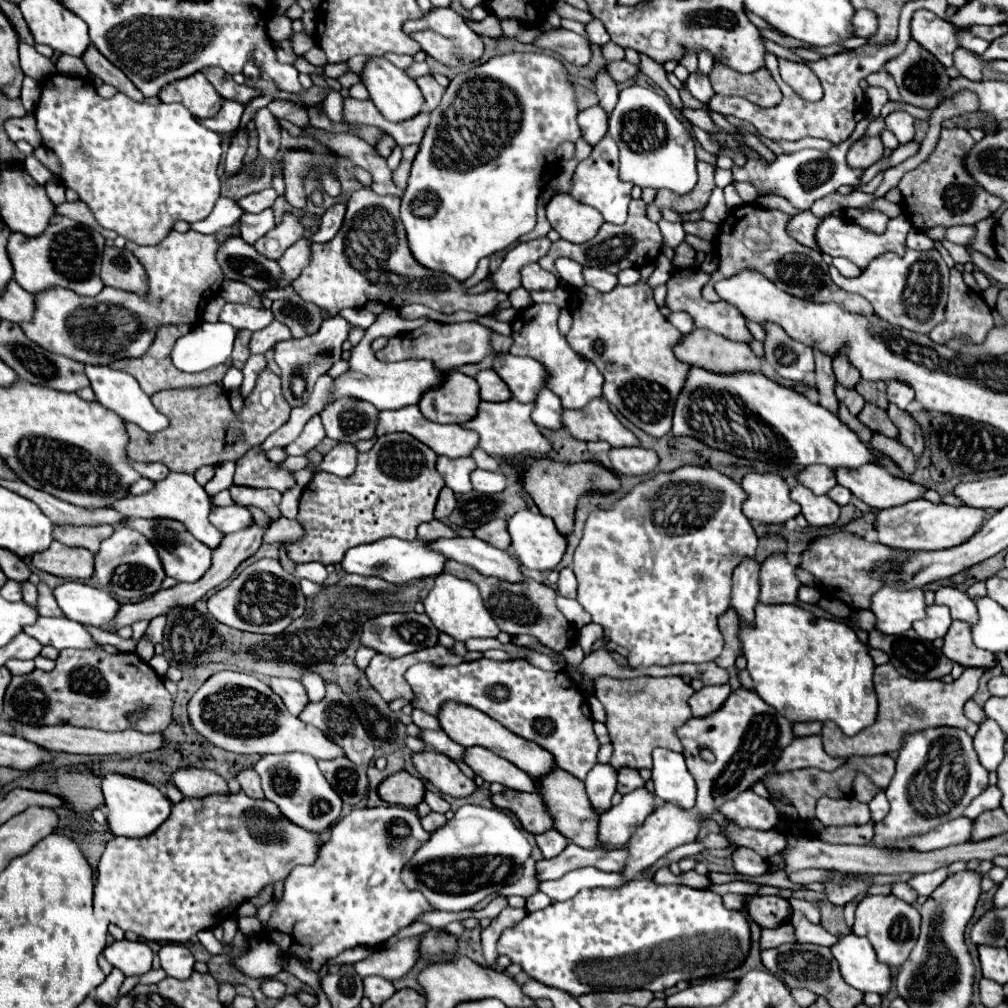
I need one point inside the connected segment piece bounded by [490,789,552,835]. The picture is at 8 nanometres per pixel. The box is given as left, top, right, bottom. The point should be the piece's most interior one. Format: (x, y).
(529, 808)

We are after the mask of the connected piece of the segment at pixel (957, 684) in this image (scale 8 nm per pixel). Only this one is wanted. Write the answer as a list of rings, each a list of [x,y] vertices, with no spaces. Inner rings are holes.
[[[890,663],[878,665],[874,669],[874,689],[878,695],[876,723],[854,737],[844,737],[844,733],[840,733],[840,729],[836,729],[832,721],[822,723],[820,737],[824,743],[824,751],[830,757],[852,757],[852,755],[868,757],[868,755],[880,755],[880,753],[890,755],[900,749],[906,735],[932,729],[932,727],[956,727],[956,729],[964,729],[968,735],[974,737],[978,731],[978,725],[966,719],[962,707],[976,693],[978,679],[982,677],[982,673],[984,669],[964,669],[960,679],[952,683],[942,683],[938,679],[912,681],[912,679],[900,677],[900,673],[896,673],[896,669]]]

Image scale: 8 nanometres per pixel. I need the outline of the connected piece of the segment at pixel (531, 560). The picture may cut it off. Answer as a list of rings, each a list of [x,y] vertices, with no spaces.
[[[516,513],[508,521],[508,531],[520,563],[528,569],[552,571],[568,547],[566,537],[558,533],[554,521],[540,513]]]

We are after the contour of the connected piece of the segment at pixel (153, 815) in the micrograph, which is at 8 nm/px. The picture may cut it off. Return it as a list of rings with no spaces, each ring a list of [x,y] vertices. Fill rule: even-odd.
[[[110,773],[102,781],[102,791],[106,799],[108,827],[112,835],[146,837],[148,833],[154,833],[170,815],[170,801],[166,799],[166,795],[154,785],[136,781],[132,777],[120,777],[116,773]]]

